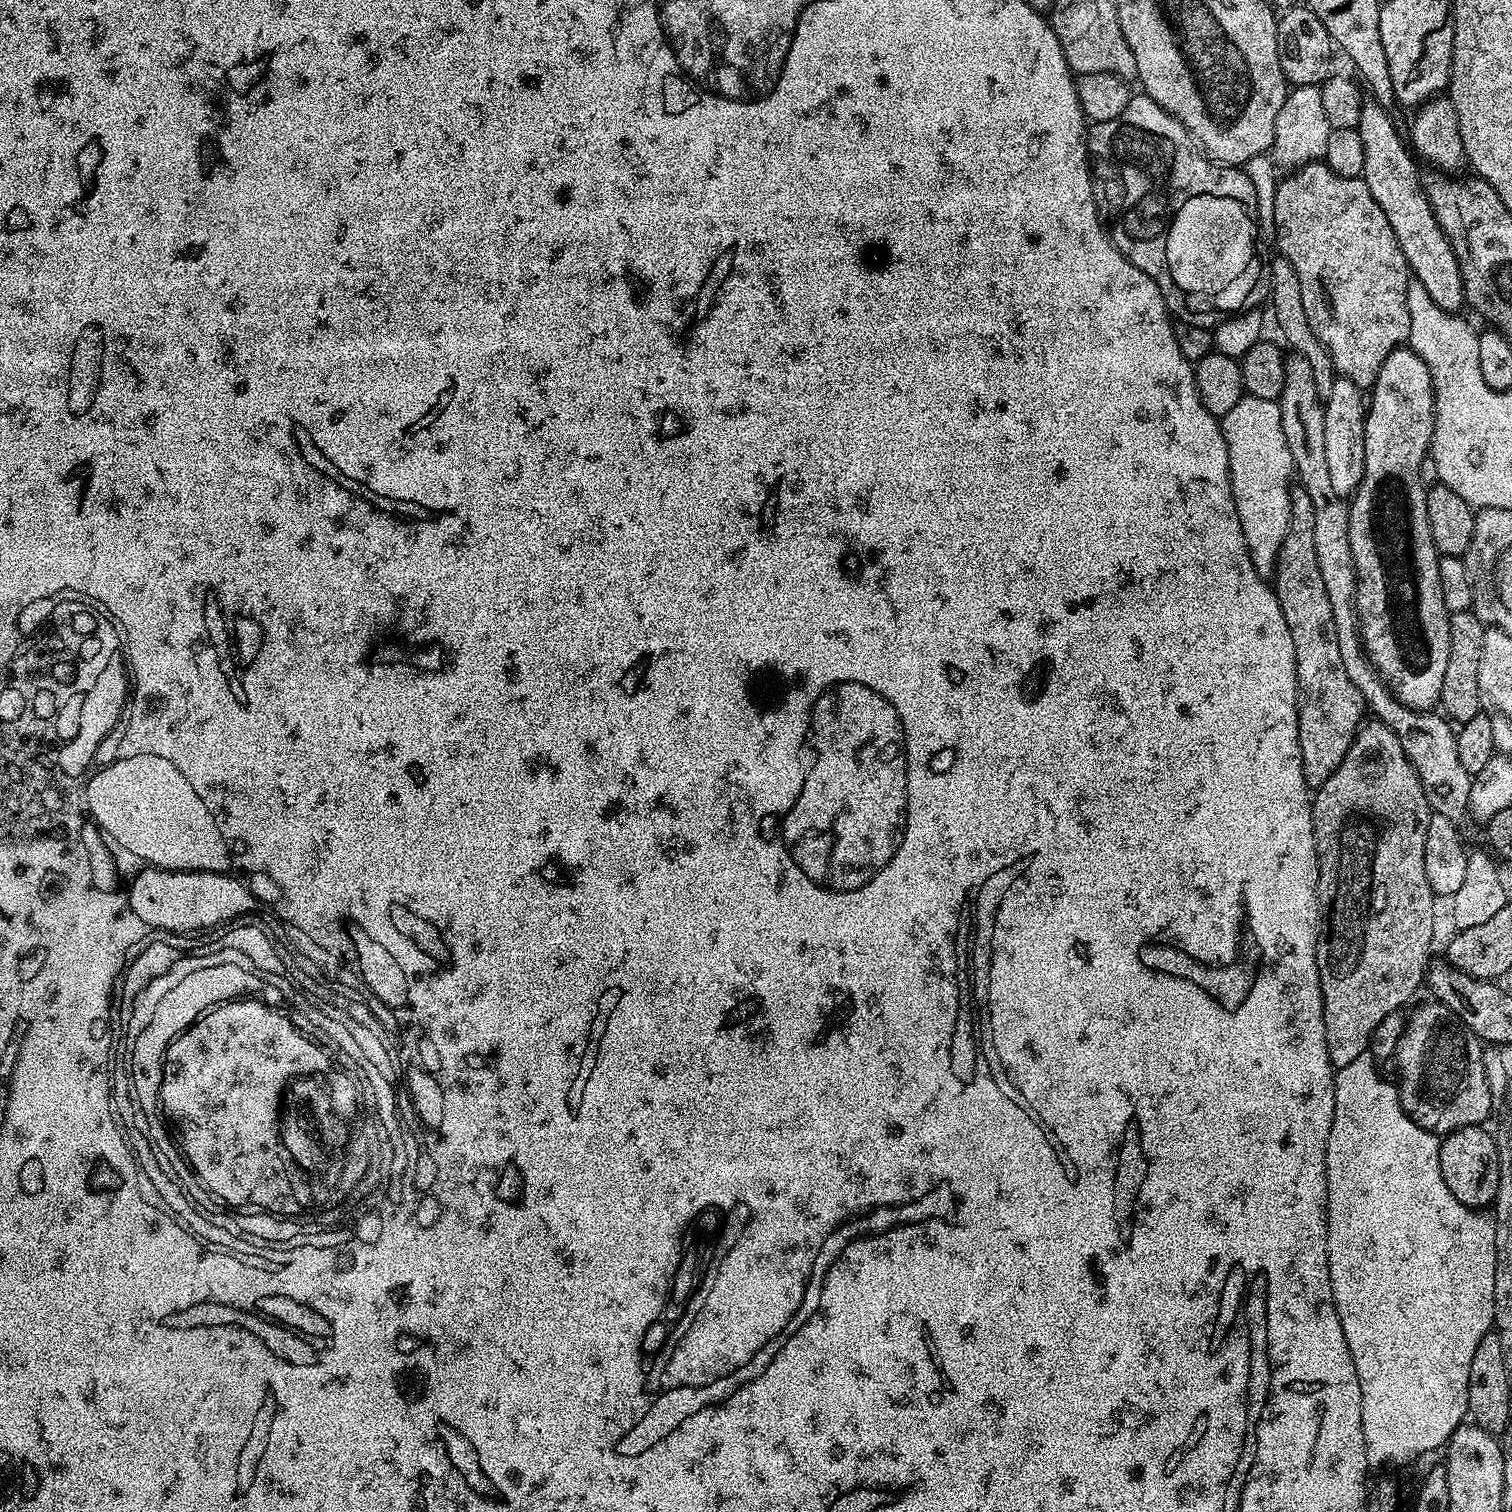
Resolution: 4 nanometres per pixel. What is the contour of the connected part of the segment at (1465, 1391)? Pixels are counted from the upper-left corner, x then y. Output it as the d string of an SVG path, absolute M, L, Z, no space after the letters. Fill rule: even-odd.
M1350 1062L1350 1066L1342 1066L1335 1073L1336 1085L1334 1086L1334 1122L1330 1126L1330 1138L1326 1146L1326 1182L1328 1183L1328 1269L1330 1270L1330 1286L1332 1287L1332 1301L1336 1303L1336 1313L1342 1322L1342 1334L1346 1334L1346 1346L1350 1346L1350 1358L1354 1358L1354 1370L1358 1374L1358 1382L1362 1390L1362 1434L1366 1442L1366 1454L1368 1463L1373 1469L1380 1468L1383 1464L1408 1464L1411 1460L1416 1460L1419 1456L1424 1456L1427 1452L1432 1452L1435 1448L1443 1449L1446 1441L1454 1434L1454 1430L1465 1423L1468 1416L1469 1404L1469 1378L1471 1359L1478 1350L1478 1345L1482 1338L1491 1333L1494 1322L1494 1287L1495 1273L1497 1270L1497 1232L1496 1221L1483 1211L1468 1208L1454 1194L1450 1194L1450 1186L1442 1178L1442 1166L1440 1165L1440 1142L1441 1137L1434 1132L1427 1132L1423 1128L1418 1132L1420 1140L1424 1144L1390 1144L1390 1132L1370 1132L1370 1092L1364 1092L1364 1074L1362 1072L1362 1062Z

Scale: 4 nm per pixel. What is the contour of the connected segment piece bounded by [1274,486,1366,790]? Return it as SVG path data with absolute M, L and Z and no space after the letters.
M1296 486L1292 488L1292 505L1290 506L1292 521L1288 527L1286 538L1280 547L1280 559L1276 565L1274 573L1274 591L1278 602L1282 606L1282 614L1286 618L1286 626L1290 626L1290 638L1294 638L1294 654L1296 655L1296 709L1298 710L1298 742L1302 746L1302 770L1308 783L1309 789L1315 790L1324 785L1326 778L1338 770L1342 758L1346 758L1346 750L1356 741L1356 734L1360 730L1360 725L1366 720L1366 705L1362 694L1354 687L1354 682L1350 682L1350 677L1346 674L1346 669L1342 667L1342 657L1338 650L1338 638L1334 635L1334 613L1330 611L1330 597L1326 595L1326 586L1322 583L1322 574L1318 574L1318 562L1314 554L1314 502L1310 502L1310 494L1306 490Z

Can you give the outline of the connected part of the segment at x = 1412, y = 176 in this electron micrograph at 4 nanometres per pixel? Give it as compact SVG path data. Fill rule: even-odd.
M1365 99L1361 117L1358 118L1358 134L1362 134L1362 147L1366 153L1363 179L1374 194L1374 202L1382 206L1382 214L1390 221L1390 230L1402 246L1411 275L1415 281L1426 286L1426 292L1442 310L1459 313L1465 307L1464 275L1458 258L1442 230L1438 218L1430 206L1430 198L1424 189L1422 172L1416 169L1418 160L1409 145L1400 137L1394 121L1388 117L1389 109L1375 99Z

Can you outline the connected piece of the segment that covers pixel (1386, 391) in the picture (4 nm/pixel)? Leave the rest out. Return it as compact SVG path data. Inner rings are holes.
M1401 346L1382 362L1370 393L1373 401L1364 417L1364 473L1348 510L1360 637L1372 665L1392 693L1406 706L1427 712L1440 704L1442 678L1446 678L1446 662L1450 658L1450 614L1446 602L1442 602L1442 582L1438 578L1441 555L1430 534L1430 518L1426 514L1428 488L1420 477L1420 467L1430 454L1436 425L1436 391L1426 362L1411 347Z

